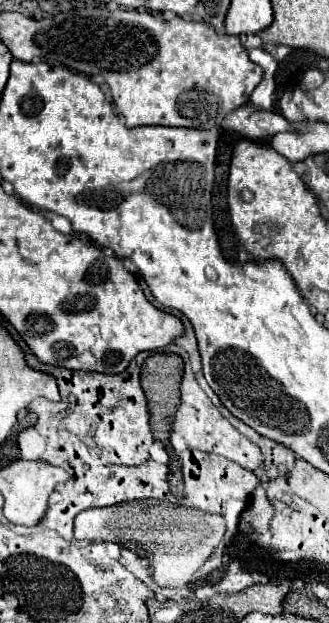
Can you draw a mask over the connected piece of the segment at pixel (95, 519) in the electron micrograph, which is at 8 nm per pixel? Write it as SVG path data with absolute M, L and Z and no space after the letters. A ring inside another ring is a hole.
M131 500L131 502L105 506L105 508L89 508L75 516L75 538L77 540L115 542L115 544L121 544L123 548L129 548L141 558L153 560L149 562L149 566L153 568L153 580L161 588L177 588L177 586L191 584L199 566L221 544L223 534L225 534L225 518L221 514L207 514L207 512L191 510L179 504L167 504L165 500Z

